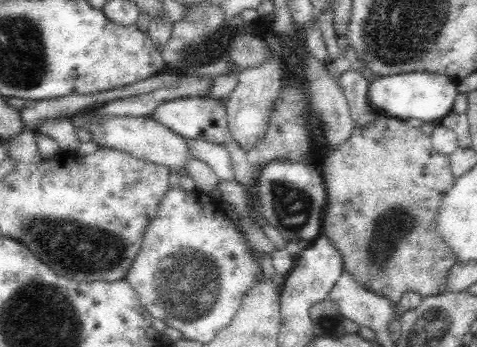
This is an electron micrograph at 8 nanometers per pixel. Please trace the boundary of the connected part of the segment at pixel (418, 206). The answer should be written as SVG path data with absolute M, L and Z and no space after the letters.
M380 116L366 126L355 126L350 138L328 150L320 163L327 196L321 234L342 253L344 271L372 292L385 296L402 312L399 304L404 292L414 291L422 298L445 293L448 269L458 262L436 231L436 215L439 202L456 178L449 157L434 150L431 135L409 126L402 119Z

